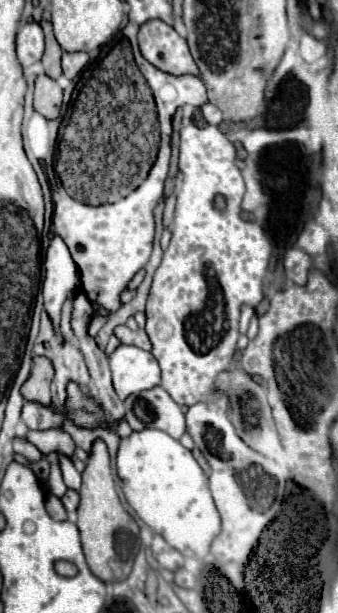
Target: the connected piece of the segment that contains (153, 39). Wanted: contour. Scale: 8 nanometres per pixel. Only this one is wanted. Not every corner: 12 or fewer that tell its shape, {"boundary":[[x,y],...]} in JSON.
{"boundary":[[162,19],[138,31],[140,53],[170,75],[196,75],[188,43]]}

